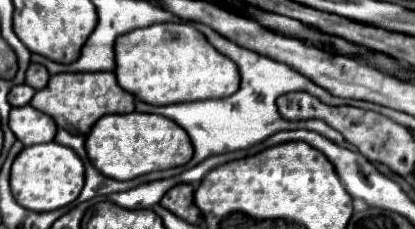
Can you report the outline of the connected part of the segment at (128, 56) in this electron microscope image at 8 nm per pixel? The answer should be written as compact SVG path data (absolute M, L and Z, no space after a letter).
M157 23L119 37L115 63L119 85L149 105L221 99L233 95L241 83L237 65L187 23Z

